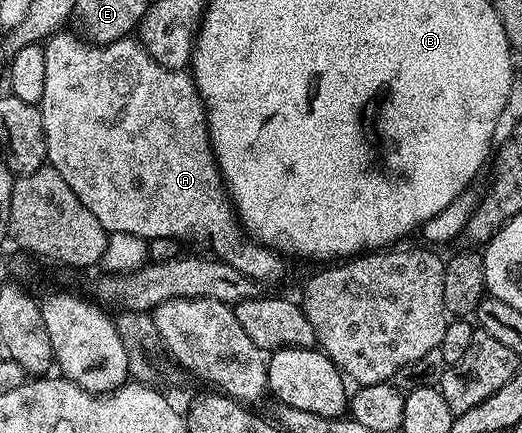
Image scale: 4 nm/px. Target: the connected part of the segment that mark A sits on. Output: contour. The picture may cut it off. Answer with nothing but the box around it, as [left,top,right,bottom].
[38,28,284,284]

